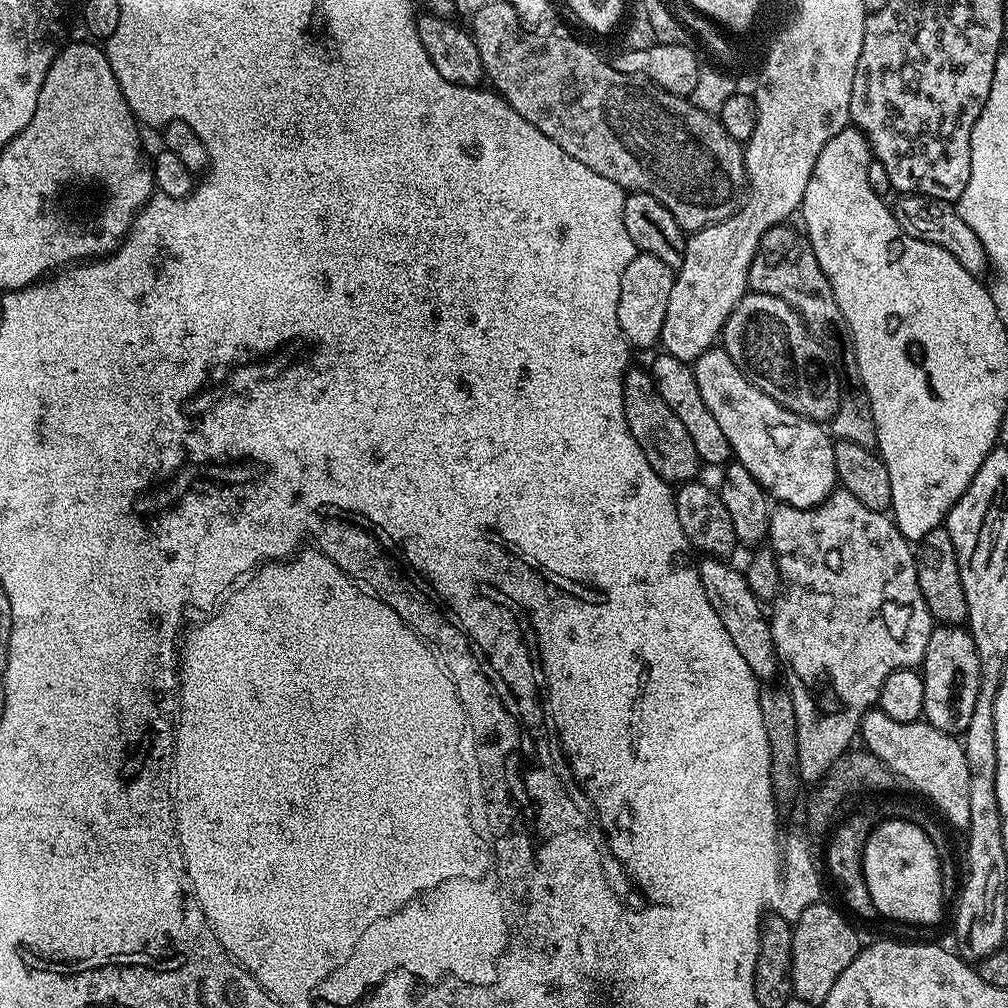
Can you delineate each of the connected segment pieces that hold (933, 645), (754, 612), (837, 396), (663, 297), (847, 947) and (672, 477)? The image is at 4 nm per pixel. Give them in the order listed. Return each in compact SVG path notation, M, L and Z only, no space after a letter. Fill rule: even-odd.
M940 624L933 627L922 665L924 678L923 719L938 730L959 737L970 726L971 714L980 685L980 663L974 638L967 627Z
M704 558L701 561L696 564L696 569L702 582L702 590L706 590L710 606L714 606L714 614L718 614L722 626L726 626L726 634L730 634L738 654L746 658L746 666L750 666L757 681L771 681L768 679L778 672L778 657L772 637L772 625L766 619L765 609L764 612L760 609L763 608L761 601L749 590L743 571L739 567L731 568L729 561L724 558Z
M749 291L724 323L722 347L726 354L730 354L734 366L742 370L744 377L758 390L762 390L762 394L774 398L774 402L778 402L781 408L789 408L791 412L805 416L807 420L828 422L838 410L842 399L840 376L836 373L827 350L808 333L803 322L805 323L801 313L795 312L782 298Z
M645 252L639 253L626 266L622 274L622 290L618 290L618 326L633 349L656 348L662 334L662 322L666 322L666 302L670 302L670 290L674 270Z
M817 902L799 909L800 917L794 920L792 930L792 991L795 999L804 1000L810 1006L819 1006L824 1001L834 982L838 982L838 974L854 962L862 947L855 930L848 925L849 917L839 907L831 908L824 903Z
M636 366L629 367L624 373L624 409L630 434L642 446L642 454L646 454L646 462L654 466L654 474L666 483L679 486L695 480L701 474L702 461L698 458L698 450L694 450L694 441L686 431L686 426L666 402L662 402L662 394L658 394L658 386L654 382L651 371L644 372Z

